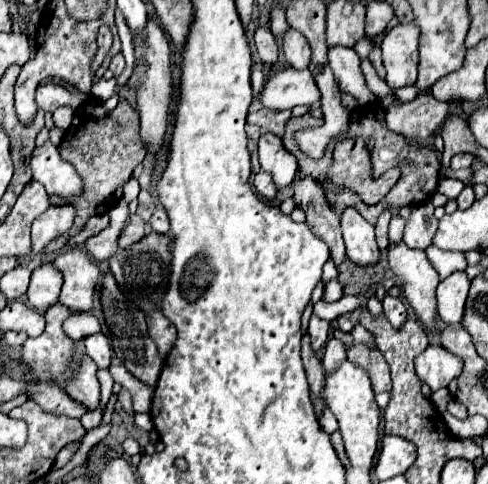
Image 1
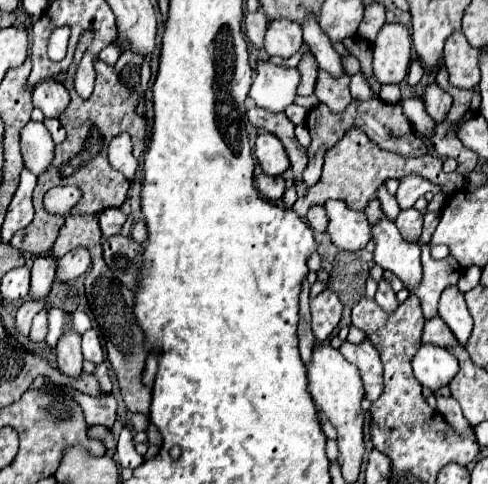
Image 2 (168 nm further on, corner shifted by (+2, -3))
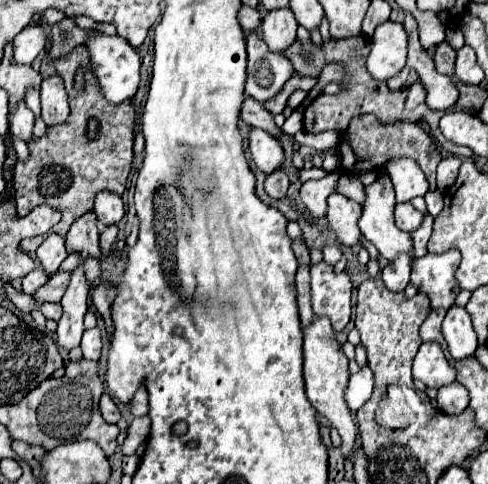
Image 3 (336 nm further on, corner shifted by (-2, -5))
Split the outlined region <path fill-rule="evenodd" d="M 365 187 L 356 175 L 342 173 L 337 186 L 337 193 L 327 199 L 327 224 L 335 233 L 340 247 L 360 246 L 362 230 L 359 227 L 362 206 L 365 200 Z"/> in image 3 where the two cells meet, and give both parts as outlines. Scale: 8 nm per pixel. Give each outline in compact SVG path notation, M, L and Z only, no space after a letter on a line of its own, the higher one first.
M342 173L338 182L337 192L363 206L366 195L365 187L356 175Z
M340 192L330 195L327 205L327 224L329 230L335 233L336 243L342 248L359 247L363 237L359 227L362 206Z

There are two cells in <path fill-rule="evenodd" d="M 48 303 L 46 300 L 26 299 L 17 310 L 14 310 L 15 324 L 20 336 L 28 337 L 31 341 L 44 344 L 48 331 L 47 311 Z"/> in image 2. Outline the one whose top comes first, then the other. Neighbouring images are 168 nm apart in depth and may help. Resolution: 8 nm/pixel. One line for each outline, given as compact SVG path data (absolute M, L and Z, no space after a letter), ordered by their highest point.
M32 298L26 299L17 310L14 310L15 324L17 332L20 336L28 337L30 333L31 323L33 317L40 313L40 311L46 310L48 303L46 300L33 300Z
M44 310L40 311L40 313L37 313L37 315L33 317L30 333L28 336L28 343L31 344L31 341L34 341L34 343L39 343L39 346L44 344L47 331L47 311Z

